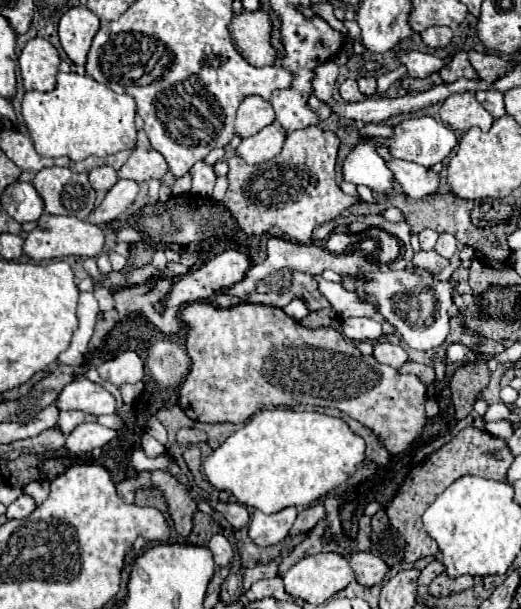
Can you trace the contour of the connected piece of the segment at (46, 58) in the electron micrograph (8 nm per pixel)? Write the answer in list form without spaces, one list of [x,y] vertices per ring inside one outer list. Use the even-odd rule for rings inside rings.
[[[42,37],[30,39],[22,49],[18,63],[24,79],[24,89],[52,91],[56,87],[60,57],[50,41]]]

